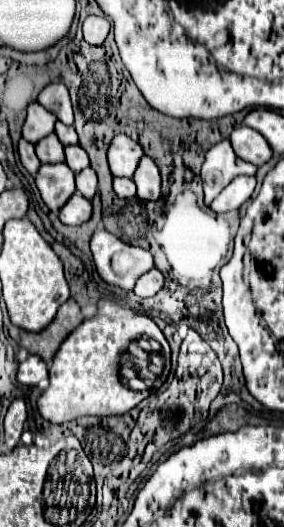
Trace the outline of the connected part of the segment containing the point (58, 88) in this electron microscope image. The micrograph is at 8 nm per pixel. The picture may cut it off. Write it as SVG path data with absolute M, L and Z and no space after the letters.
M52 83L52 85L44 87L42 93L38 95L38 103L42 107L46 107L50 113L54 113L64 125L74 123L70 95L68 95L68 87L64 83Z

